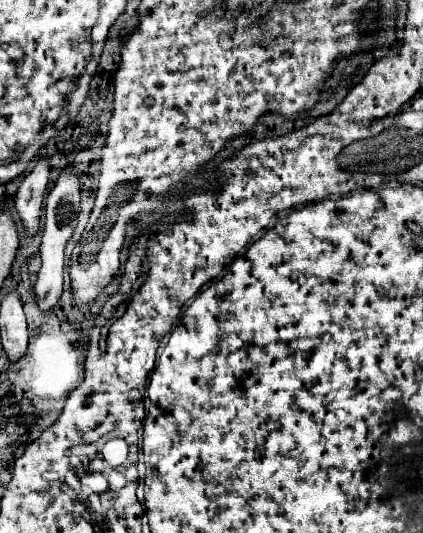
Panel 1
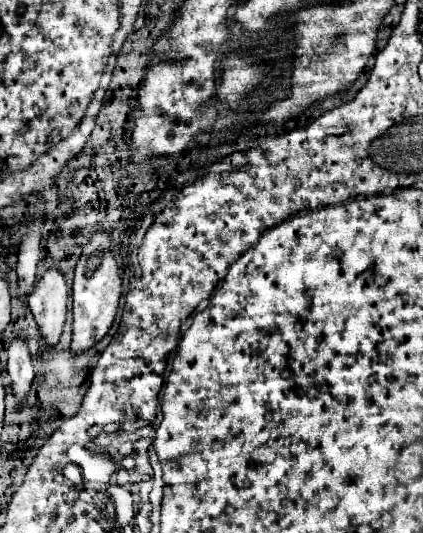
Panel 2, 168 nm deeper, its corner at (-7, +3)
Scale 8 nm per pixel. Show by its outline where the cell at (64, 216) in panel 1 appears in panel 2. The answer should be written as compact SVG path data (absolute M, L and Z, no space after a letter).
M56 268L48 270L38 280L34 292L28 296L28 306L46 346L56 346L68 312L68 286Z

